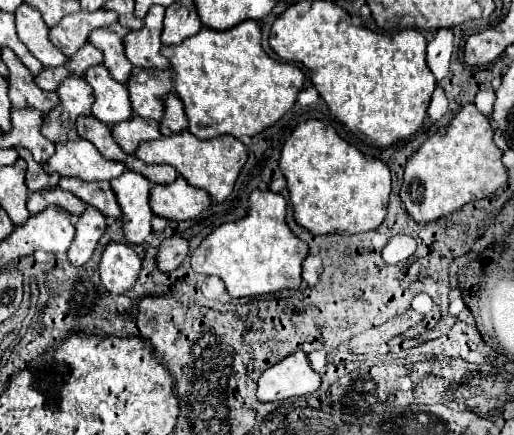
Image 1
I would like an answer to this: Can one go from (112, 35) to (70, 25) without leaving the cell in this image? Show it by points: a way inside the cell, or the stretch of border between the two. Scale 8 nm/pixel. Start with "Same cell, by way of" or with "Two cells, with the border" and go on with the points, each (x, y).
Two cells, with the border (89, 43), (89, 34), (92, 34), (93, 30), (98, 30), (99, 28), (112, 26), (113, 24), (118, 23)

